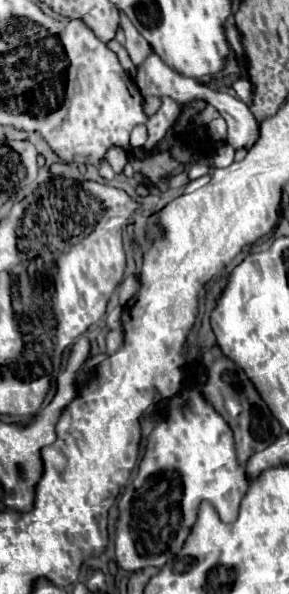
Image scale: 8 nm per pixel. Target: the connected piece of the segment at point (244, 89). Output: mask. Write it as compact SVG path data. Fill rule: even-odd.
M240 77L234 84L233 88L236 91L237 96L246 104L250 105L252 102L253 86L250 80L246 77Z

